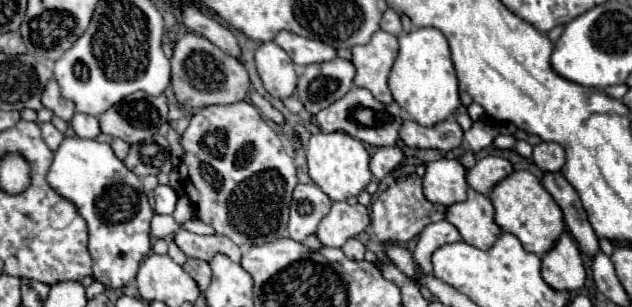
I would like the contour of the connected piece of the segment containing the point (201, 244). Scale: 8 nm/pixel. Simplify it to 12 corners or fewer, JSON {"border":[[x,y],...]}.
{"border":[[179,228],[175,244],[189,256],[209,262],[223,252],[233,262],[241,248],[227,236],[199,236]]}

